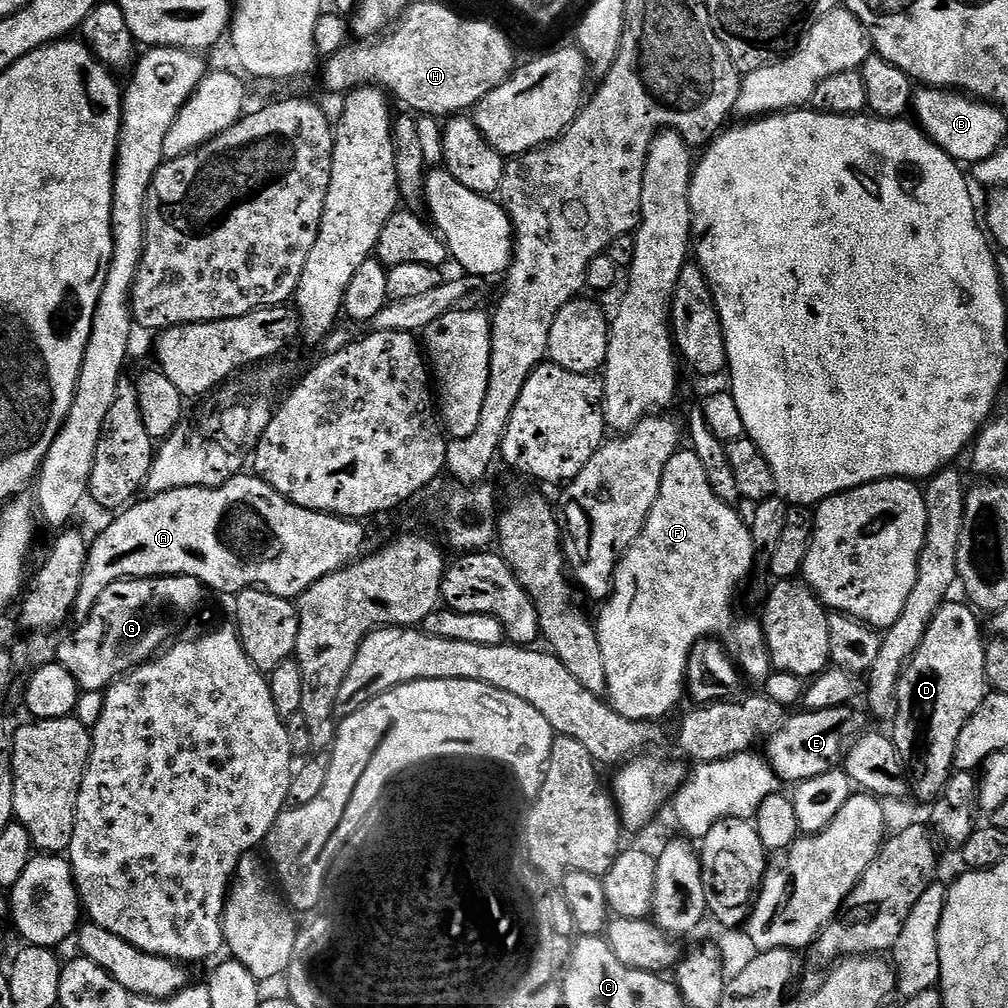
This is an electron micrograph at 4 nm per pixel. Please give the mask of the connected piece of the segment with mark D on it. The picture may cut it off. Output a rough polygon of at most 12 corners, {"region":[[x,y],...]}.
{"region":[[934,614],[890,735],[911,795],[935,802],[990,691],[981,617]]}

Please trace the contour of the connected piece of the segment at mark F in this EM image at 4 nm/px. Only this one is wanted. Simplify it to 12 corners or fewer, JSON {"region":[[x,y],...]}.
{"region":[[698,454],[616,563],[596,637],[606,699],[663,721],[688,655],[723,639],[774,669],[763,623],[732,624],[758,553]]}

